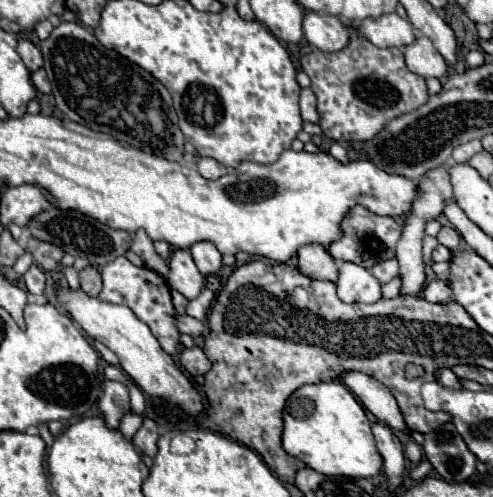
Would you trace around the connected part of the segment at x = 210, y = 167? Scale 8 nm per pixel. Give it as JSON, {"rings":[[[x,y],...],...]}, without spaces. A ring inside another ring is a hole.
{"rings":[[[199,158],[199,160],[197,160],[197,172],[199,172],[203,178],[215,180],[215,178],[227,174],[227,168],[225,168],[223,164],[219,164],[217,160],[213,160],[213,158]]]}

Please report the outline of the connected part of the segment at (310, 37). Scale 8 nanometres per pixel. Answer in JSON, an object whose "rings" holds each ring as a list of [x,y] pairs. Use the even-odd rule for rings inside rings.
{"rings":[[[307,12],[303,18],[303,36],[321,52],[337,52],[347,44],[351,28],[347,28],[337,16]]]}

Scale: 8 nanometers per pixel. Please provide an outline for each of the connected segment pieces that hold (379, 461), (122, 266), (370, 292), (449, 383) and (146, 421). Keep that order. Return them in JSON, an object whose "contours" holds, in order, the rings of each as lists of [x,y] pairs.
{"contours":[[[[339,382],[305,384],[295,390],[283,410],[283,448],[325,476],[373,478],[383,468],[383,458],[375,448],[371,422],[357,398]]],[[[119,256],[111,264],[103,266],[101,278],[103,278],[103,290],[99,298],[113,302],[113,304],[129,306],[133,314],[151,328],[161,348],[167,354],[175,354],[179,348],[179,330],[175,328],[175,308],[171,304],[171,292],[169,292],[167,282],[153,270],[133,266],[125,256]]],[[[337,264],[337,298],[345,304],[363,302],[373,304],[381,298],[381,284],[371,276],[369,270],[359,268],[357,264]]],[[[439,368],[439,370],[435,372],[435,378],[437,378],[443,386],[447,386],[447,388],[461,388],[457,376],[455,376],[449,368]]],[[[143,418],[141,428],[137,430],[137,434],[131,438],[131,442],[147,456],[155,456],[157,454],[157,438],[159,438],[159,430],[157,424],[151,418]]]]}

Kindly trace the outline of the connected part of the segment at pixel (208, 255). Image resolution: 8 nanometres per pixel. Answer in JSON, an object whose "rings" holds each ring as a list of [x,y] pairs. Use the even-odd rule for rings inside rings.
{"rings":[[[199,242],[199,244],[193,244],[189,248],[191,252],[191,258],[197,266],[197,270],[203,274],[203,276],[209,276],[209,274],[217,274],[221,270],[221,254],[219,250],[211,244],[211,242]]]}

